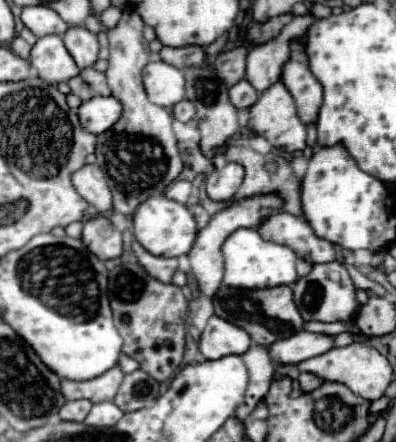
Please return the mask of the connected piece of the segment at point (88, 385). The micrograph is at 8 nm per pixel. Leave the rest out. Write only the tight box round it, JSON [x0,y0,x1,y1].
[61,367,123,403]

